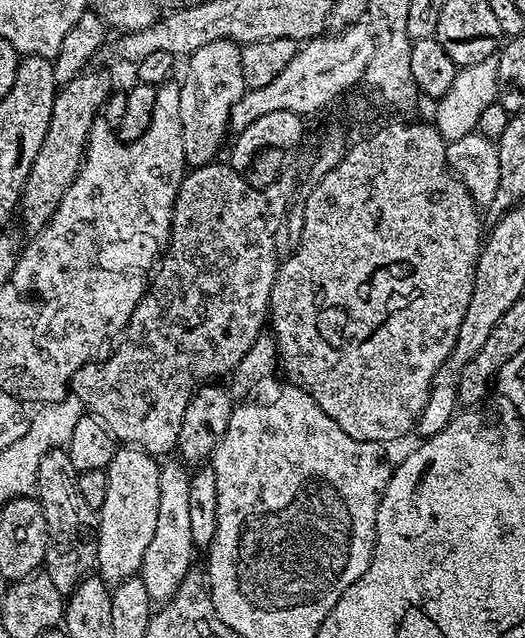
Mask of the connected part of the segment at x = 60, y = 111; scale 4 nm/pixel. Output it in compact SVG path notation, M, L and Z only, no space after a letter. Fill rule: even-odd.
M86 70L71 82L58 87L57 97L51 106L47 138L43 138L43 146L39 146L35 162L31 162L31 170L21 192L19 220L21 216L22 222L25 223L26 237L38 236L45 229L59 202L63 202L67 186L75 182L77 172L81 169L81 161L85 158L85 143L89 141L89 131L93 123L99 119L99 113L104 109L105 100L111 91L108 78L101 72L93 71Z

